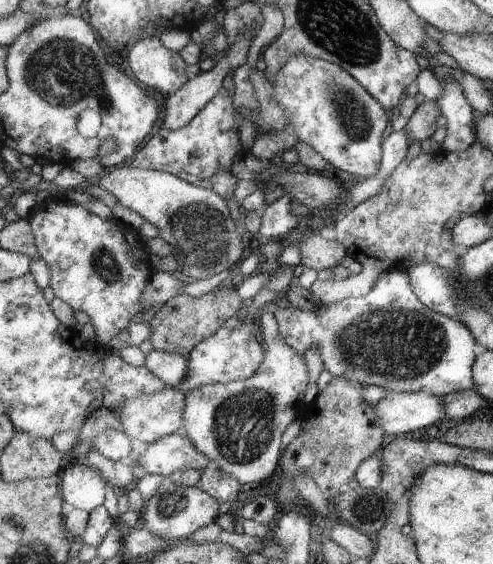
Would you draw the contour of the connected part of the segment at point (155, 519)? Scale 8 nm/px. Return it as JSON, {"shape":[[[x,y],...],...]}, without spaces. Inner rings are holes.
{"shape":[[[169,478],[160,486],[160,490],[157,490],[150,500],[147,500],[147,504],[145,513],[143,513],[144,526],[156,536],[164,536],[166,540],[190,538],[202,526],[216,523],[220,516],[220,510],[218,510],[220,502],[210,493],[197,486],[178,486]]]}

